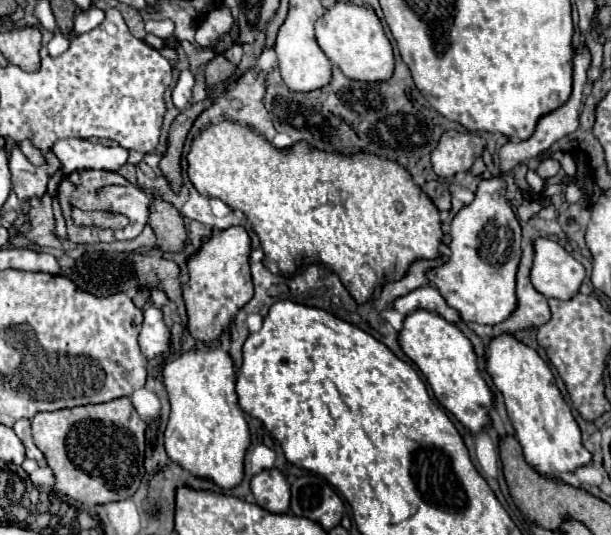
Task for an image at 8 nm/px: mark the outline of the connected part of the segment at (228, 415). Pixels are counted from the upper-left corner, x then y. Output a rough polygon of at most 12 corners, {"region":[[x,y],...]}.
{"region":[[196,347],[166,363],[166,453],[232,489],[248,423],[232,357]]}

